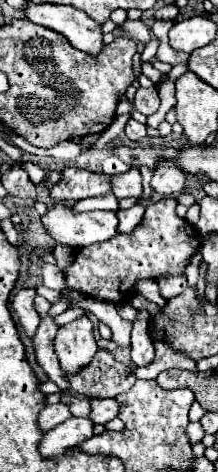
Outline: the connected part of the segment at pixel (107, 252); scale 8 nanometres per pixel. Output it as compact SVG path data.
M160 199L146 207L142 223L130 235L116 235L106 243L94 243L74 251L72 265L64 269L66 287L88 297L124 303L134 293L136 279L158 279L164 275L184 275L190 257L200 247L200 235L194 227L176 215L176 199Z

